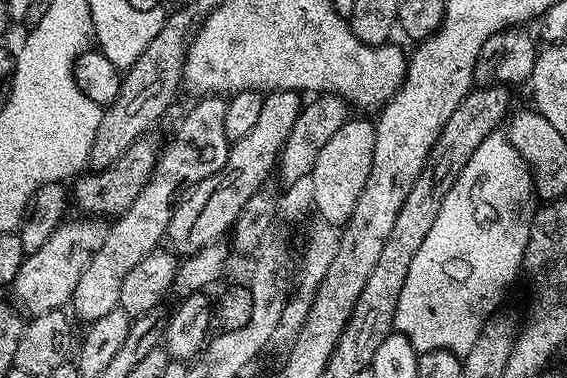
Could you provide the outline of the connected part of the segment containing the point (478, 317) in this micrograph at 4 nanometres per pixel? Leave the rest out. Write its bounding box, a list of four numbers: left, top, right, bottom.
[395,131,536,358]

